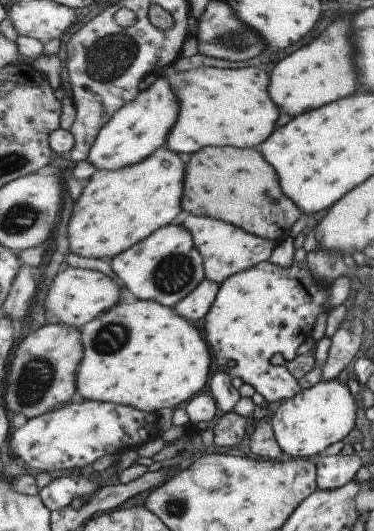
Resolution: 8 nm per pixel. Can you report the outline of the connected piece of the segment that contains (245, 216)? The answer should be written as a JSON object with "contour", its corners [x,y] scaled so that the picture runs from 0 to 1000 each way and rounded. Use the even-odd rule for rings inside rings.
{"contour":[[[559,277],[503,294],[492,395],[623,420],[671,441],[757,454],[778,444],[783,422],[810,403],[762,369],[746,328],[682,279]]]}

